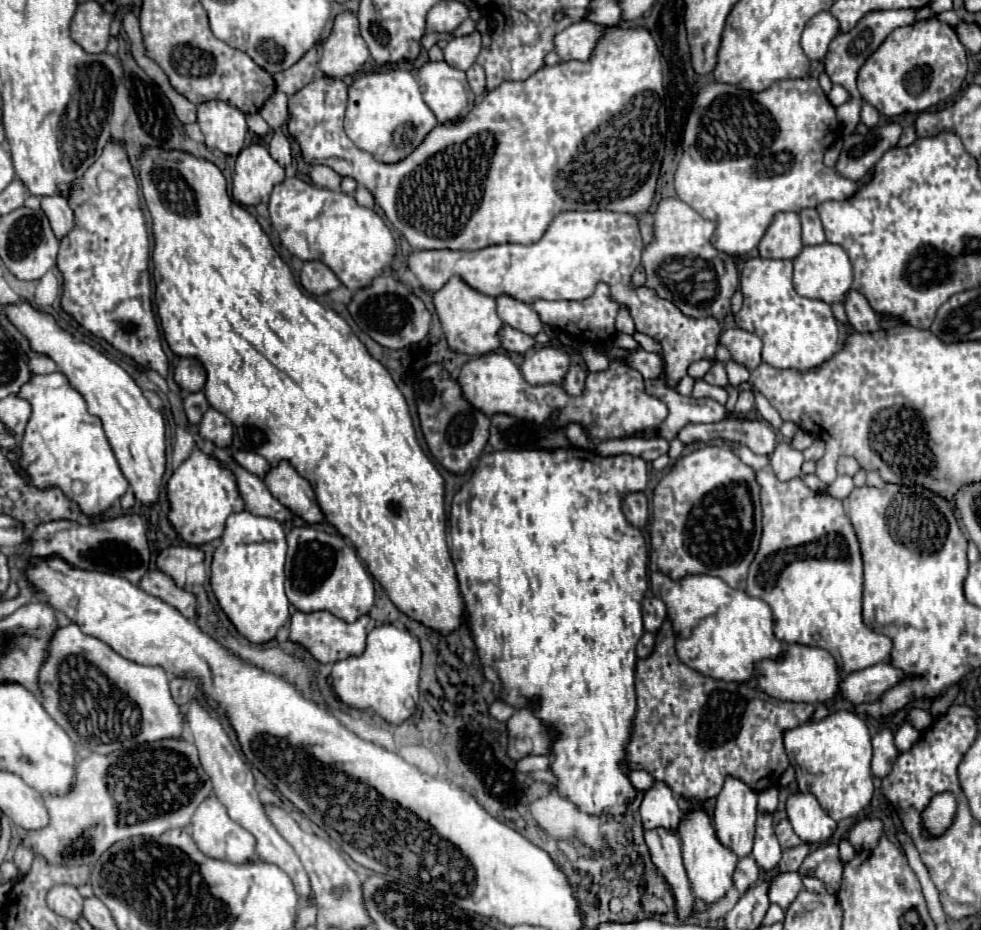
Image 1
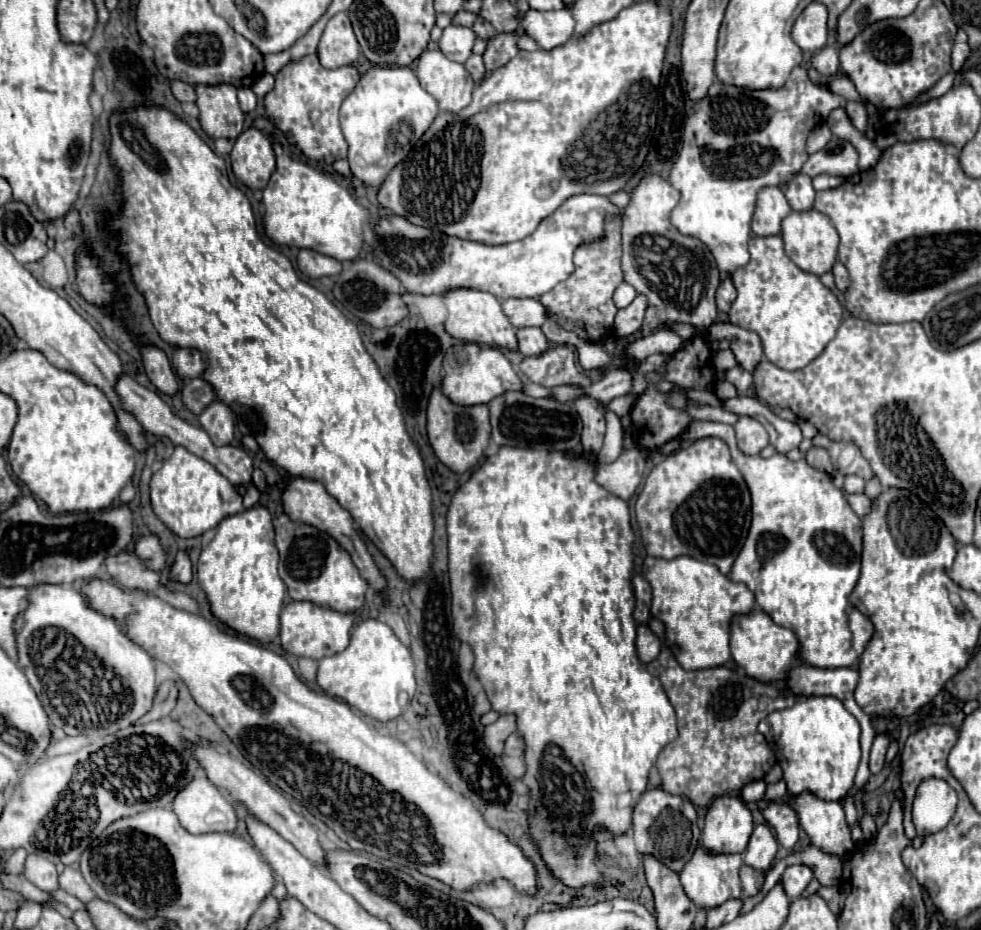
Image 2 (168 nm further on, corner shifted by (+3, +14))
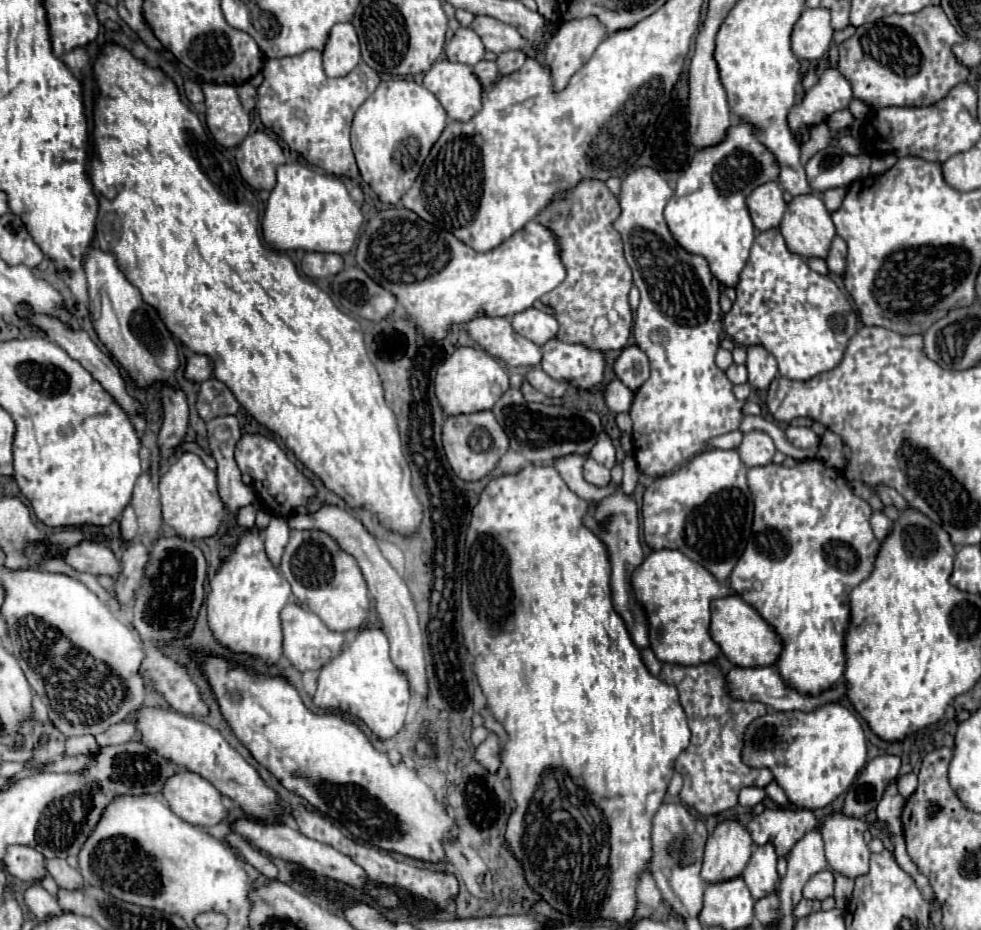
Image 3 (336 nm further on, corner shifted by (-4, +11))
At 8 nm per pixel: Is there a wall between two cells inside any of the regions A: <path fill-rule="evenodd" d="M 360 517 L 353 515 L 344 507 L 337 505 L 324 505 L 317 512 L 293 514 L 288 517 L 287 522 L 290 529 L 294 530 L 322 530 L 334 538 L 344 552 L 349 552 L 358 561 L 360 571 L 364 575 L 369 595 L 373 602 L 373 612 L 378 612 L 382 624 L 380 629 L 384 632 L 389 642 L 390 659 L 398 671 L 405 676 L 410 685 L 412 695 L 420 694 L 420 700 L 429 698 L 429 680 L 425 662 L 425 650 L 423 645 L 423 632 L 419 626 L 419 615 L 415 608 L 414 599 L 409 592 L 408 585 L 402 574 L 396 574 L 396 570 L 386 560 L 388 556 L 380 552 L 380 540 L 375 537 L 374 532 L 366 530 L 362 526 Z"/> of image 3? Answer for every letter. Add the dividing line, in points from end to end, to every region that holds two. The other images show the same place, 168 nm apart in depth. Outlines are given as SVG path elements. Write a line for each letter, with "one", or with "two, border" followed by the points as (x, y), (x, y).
A: one

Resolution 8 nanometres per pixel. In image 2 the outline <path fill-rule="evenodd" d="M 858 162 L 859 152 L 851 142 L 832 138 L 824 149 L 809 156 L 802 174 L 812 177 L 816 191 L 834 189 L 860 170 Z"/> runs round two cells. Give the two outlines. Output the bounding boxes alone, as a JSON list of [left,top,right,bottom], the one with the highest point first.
[[802,138,859,177],[812,174,845,191]]

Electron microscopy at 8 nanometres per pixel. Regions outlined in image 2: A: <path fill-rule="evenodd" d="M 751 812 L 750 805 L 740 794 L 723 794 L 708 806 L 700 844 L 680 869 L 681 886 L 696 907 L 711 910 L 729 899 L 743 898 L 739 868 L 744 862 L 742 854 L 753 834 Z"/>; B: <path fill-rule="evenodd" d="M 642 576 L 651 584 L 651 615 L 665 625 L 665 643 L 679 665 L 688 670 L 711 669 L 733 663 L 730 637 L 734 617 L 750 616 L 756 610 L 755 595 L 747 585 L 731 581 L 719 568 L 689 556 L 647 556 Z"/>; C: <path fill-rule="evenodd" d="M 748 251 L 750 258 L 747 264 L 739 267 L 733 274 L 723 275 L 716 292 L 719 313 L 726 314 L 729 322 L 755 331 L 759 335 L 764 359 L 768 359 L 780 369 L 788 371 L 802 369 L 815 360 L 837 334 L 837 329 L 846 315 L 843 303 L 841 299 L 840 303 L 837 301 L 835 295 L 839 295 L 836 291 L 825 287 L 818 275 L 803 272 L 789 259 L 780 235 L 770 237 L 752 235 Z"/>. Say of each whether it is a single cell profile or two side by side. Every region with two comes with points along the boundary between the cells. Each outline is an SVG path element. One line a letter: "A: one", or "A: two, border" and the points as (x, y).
A: two, border (700, 844), (715, 853), (739, 852), (741, 854)
B: one
C: two, border (730, 275), (732, 283), (736, 288), (736, 296), (727, 313)

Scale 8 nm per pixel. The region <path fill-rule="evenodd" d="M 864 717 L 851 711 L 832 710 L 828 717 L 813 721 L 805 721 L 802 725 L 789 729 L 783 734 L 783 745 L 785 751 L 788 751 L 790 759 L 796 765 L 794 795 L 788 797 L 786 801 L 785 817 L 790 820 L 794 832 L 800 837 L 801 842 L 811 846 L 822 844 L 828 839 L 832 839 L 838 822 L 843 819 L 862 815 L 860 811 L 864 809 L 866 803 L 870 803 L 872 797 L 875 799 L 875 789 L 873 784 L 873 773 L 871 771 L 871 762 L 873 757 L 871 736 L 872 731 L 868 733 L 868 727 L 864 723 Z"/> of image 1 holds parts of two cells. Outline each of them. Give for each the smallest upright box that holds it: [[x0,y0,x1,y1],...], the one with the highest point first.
[[783,710,875,821],[784,792,838,846]]

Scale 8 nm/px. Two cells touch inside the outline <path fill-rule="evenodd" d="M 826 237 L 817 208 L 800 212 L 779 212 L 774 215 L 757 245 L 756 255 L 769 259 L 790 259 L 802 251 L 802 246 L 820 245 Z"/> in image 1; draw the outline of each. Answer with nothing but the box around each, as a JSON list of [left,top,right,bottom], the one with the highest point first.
[[798,207,826,246],[756,212,802,259]]

